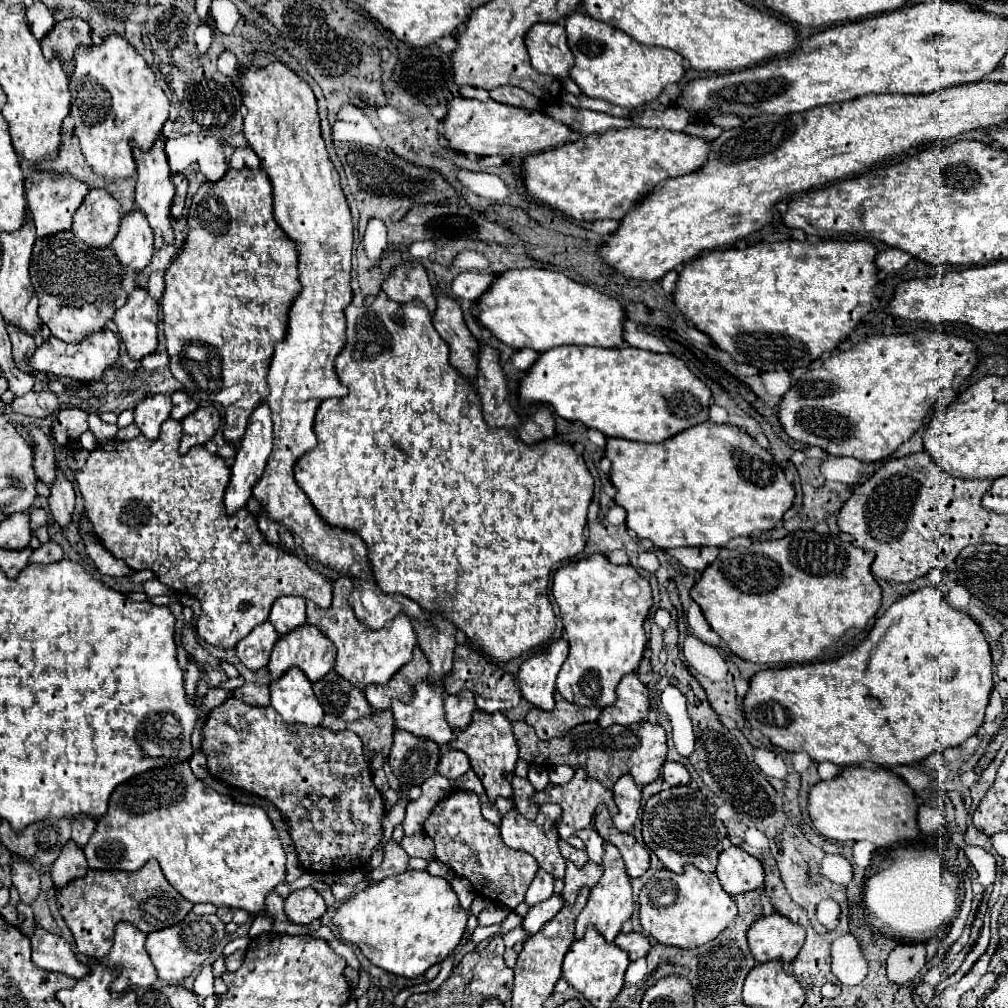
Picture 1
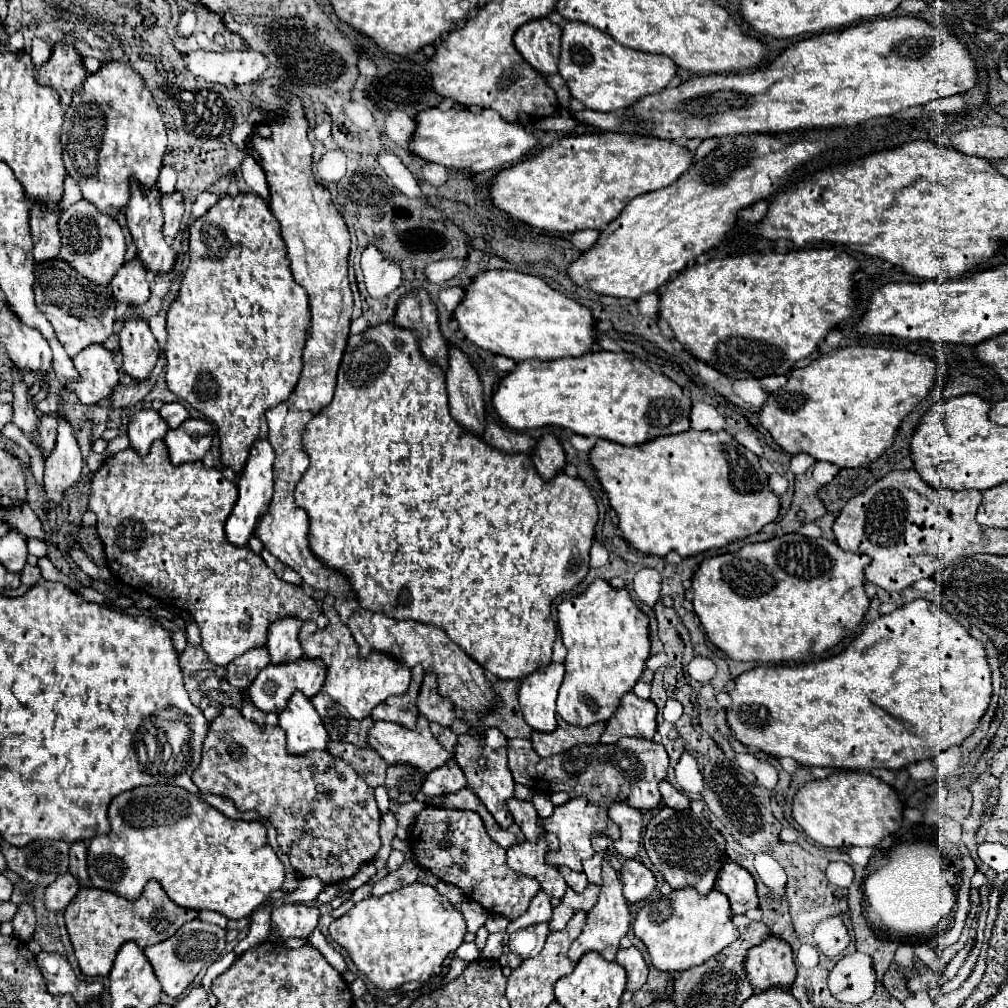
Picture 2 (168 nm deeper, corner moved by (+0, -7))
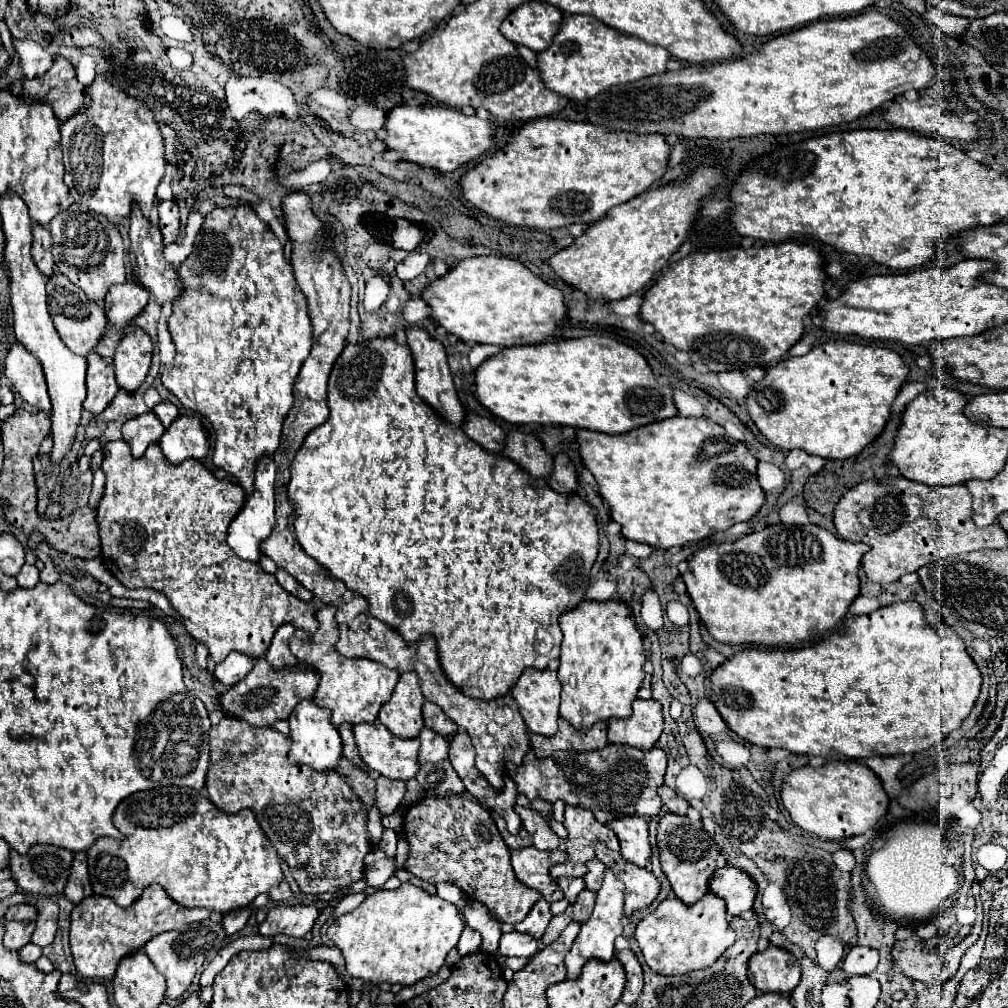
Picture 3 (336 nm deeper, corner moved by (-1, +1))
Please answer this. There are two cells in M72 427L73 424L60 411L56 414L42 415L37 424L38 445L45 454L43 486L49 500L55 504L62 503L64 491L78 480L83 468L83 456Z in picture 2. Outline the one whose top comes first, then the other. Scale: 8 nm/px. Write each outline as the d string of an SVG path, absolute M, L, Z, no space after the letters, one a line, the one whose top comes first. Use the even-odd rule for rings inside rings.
M60 411L57 413L57 438L51 453L45 456L43 486L52 503L60 504L63 494L78 480L83 468L83 456L73 433L73 424Z
M45 414L40 417L37 424L39 448L44 452L45 456L51 453L51 449L55 447L55 438L57 438L57 414Z

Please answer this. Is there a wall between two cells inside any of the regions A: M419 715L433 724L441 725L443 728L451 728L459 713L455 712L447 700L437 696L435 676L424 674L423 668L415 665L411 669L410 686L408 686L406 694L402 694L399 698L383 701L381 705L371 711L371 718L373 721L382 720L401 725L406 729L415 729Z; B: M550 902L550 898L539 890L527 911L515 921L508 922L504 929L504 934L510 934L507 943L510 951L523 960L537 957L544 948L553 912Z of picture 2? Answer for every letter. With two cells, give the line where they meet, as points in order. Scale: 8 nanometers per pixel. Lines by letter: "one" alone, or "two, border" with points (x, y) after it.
A: two, border (425, 674), (415, 701), (419, 714)
B: two, border (547, 924), (531, 924), (510, 934)

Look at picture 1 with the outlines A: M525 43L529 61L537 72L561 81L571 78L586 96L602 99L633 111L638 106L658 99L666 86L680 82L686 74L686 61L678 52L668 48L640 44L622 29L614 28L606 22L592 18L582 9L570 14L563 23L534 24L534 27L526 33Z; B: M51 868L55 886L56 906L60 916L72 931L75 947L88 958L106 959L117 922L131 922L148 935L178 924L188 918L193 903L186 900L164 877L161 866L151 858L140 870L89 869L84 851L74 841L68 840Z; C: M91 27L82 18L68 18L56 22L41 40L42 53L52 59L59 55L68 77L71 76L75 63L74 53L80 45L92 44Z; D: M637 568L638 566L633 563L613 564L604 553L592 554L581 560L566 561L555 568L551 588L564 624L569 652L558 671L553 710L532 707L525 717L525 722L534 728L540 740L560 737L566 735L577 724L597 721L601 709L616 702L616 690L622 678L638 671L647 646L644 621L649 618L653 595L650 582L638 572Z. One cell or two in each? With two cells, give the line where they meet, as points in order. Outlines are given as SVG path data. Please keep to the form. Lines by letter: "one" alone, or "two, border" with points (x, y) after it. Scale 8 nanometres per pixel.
A: two, border (563, 22), (567, 46), (573, 58), (569, 77)
B: two, border (88, 868), (85, 874), (80, 877), (73, 877), (64, 885), (55, 889)
C: one
D: two, border (556, 689), (567, 701), (572, 701), (582, 706), (595, 705), (601, 708)

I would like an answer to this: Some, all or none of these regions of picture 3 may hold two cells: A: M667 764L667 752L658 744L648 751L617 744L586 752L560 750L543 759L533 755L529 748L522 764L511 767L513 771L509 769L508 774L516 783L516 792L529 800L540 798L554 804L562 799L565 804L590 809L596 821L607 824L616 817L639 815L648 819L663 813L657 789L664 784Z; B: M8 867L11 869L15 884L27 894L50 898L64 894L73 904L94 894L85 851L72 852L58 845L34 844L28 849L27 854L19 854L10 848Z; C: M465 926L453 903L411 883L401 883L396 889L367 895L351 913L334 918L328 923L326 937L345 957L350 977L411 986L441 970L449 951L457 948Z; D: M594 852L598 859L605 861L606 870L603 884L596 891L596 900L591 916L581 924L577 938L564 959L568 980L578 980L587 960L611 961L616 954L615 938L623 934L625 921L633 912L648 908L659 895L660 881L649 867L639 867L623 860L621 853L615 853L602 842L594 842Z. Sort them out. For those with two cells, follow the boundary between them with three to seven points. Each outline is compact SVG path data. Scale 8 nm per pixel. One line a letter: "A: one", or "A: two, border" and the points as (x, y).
A: one
B: two, border (74, 852), (67, 880), (63, 887), (64, 893)
C: one
D: two, border (606, 868), (622, 883), (624, 889), (623, 912), (626, 918)

